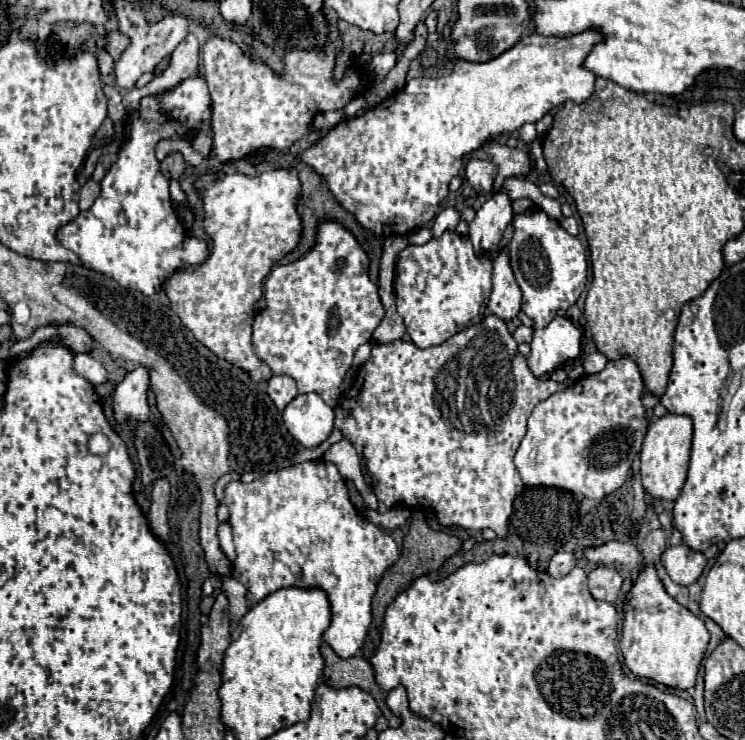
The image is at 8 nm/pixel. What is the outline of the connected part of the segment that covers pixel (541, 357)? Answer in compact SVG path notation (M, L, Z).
M555 316L549 326L533 332L531 354L527 356L529 370L541 378L561 368L565 362L579 358L581 354L581 332L579 328L563 318Z

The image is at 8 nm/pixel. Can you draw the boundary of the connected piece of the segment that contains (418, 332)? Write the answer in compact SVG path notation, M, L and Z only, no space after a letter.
M445 232L441 238L431 238L423 246L407 246L403 254L399 254L397 262L397 276L395 276L395 298L397 298L397 312L403 316L407 334L417 348L431 348L439 346L457 332L465 330L469 324L479 324L485 318L485 310L491 296L491 276L493 276L493 262L499 250L477 252L469 236L461 236L457 232Z

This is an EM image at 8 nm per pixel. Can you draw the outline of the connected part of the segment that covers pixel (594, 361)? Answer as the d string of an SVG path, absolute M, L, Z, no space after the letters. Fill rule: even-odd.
M595 352L595 354L589 354L585 356L583 360L583 368L587 374L599 374L607 364L607 358L601 354L601 352Z

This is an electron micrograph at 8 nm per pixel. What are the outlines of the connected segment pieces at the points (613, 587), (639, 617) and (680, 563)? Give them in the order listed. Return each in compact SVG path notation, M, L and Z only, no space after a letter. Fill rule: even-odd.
M597 566L595 570L589 572L589 592L597 600L605 602L615 602L619 590L621 590L621 576L617 570L607 568L607 566Z
M647 566L637 582L631 588L629 600L625 602L625 620L623 620L623 632L621 632L621 652L625 666L639 678L651 678L653 682L659 682L663 686L675 688L675 690L689 690L697 684L697 672L703 660L703 654L709 644L709 632L695 614L691 614L687 608L679 606L663 588L661 580L657 578L657 572L653 566Z
M669 546L661 554L661 564L665 566L667 574L675 584L689 586L699 580L703 574L703 568L707 564L707 558L701 552L693 552L689 546Z

